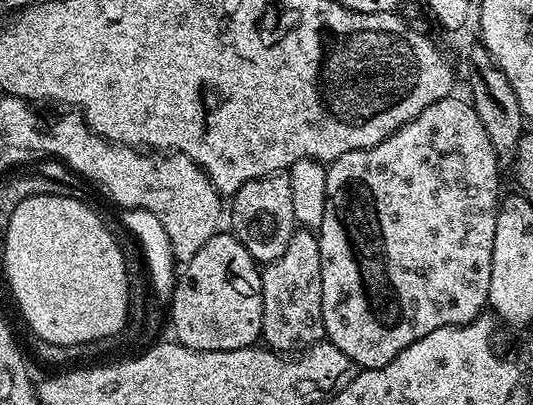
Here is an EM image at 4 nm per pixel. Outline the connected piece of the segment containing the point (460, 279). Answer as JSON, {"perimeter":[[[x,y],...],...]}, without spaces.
{"perimeter":[[[448,97],[429,105],[404,127],[397,129],[385,141],[369,149],[357,149],[337,157],[327,167],[327,196],[325,197],[325,221],[317,229],[321,249],[321,313],[326,338],[345,357],[355,362],[356,368],[370,369],[389,365],[397,353],[409,349],[413,341],[421,341],[425,333],[442,327],[459,327],[484,314],[488,306],[489,277],[493,269],[493,233],[497,229],[497,213],[501,202],[499,195],[499,170],[501,164],[495,156],[489,133],[481,125],[474,107],[466,98]]]}

